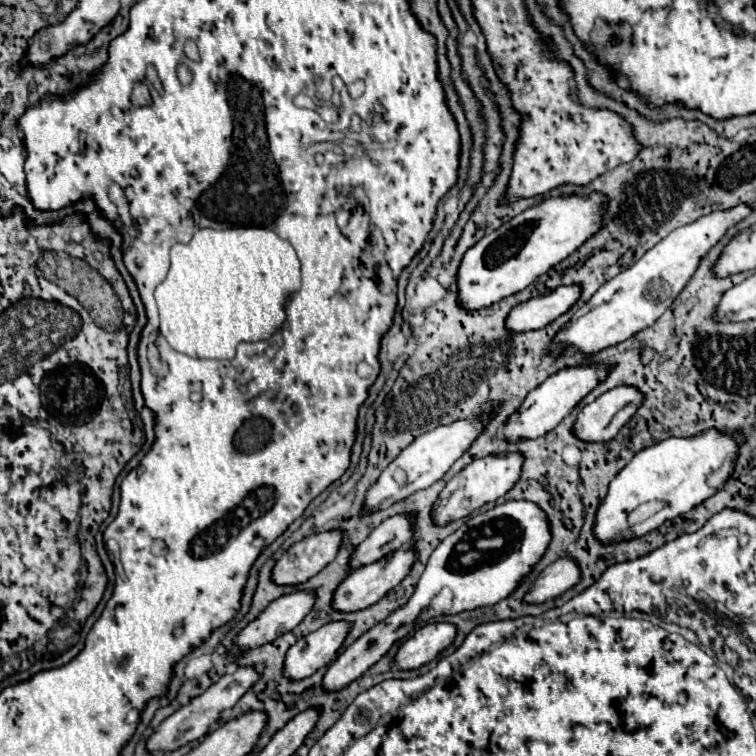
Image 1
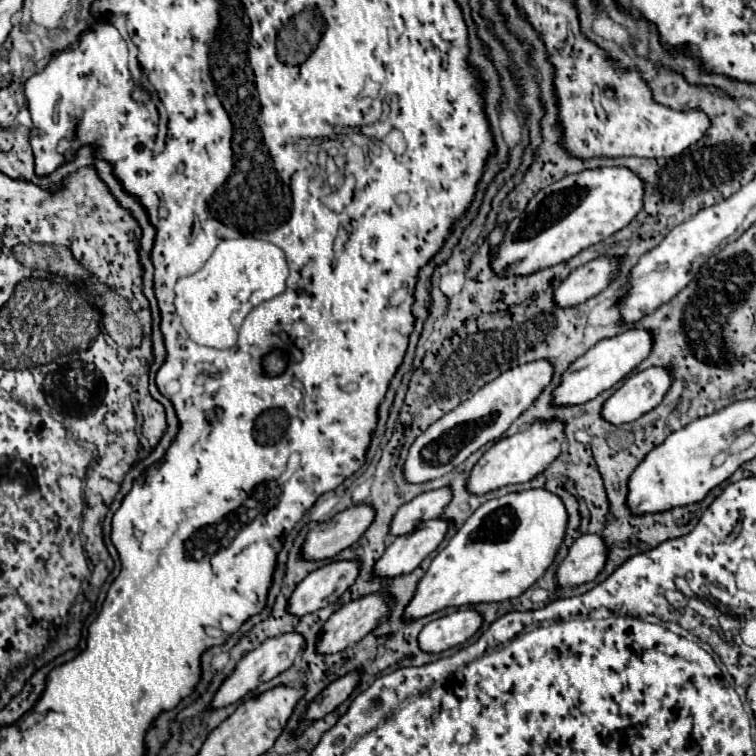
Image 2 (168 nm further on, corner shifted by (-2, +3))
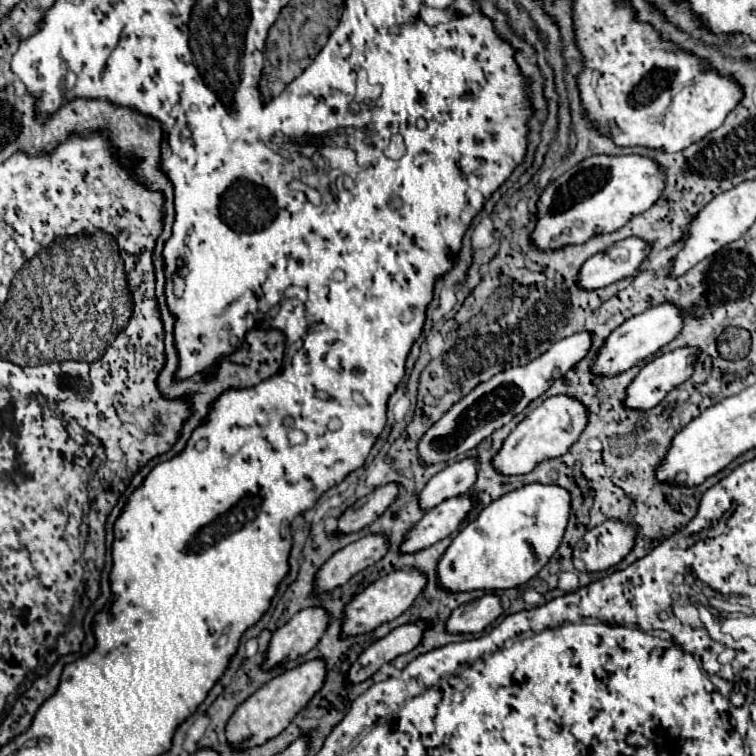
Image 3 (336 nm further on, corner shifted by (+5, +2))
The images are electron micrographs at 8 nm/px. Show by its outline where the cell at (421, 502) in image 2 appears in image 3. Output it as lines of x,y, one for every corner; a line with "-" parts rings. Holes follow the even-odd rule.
466,457
462,461
454,461
444,471
436,473
420,493
420,507
428,511
444,499
468,493
476,483
478,463
478,457

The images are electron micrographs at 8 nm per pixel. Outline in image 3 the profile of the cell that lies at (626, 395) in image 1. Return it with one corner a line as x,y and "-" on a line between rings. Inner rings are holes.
680,347
646,363
626,391
626,405
648,411
656,407
668,391
682,385
692,373
700,349

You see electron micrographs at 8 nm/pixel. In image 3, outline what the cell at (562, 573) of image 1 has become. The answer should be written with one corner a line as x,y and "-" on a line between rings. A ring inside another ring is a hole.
606,519
602,525
590,529
574,547
574,557
582,559
586,563
588,571
604,571
616,563
620,563
630,551
632,545
636,545
636,525
634,523
624,523
620,519

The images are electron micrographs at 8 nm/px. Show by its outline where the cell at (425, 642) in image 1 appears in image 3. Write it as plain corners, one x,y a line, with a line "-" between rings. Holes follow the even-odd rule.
486,593
484,597
460,605
452,611
446,629
450,633
480,633
488,625
492,625
504,613
502,601
494,593

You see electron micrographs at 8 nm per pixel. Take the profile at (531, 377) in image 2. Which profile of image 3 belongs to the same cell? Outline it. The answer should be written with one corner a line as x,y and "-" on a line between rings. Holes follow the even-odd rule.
582,331
574,333
558,343
554,343
546,353
530,361
522,367
512,367
494,375
490,381
474,387
464,399
460,399
452,409
430,427
430,431
418,443
420,461
424,465
456,459
458,455
474,449
482,439
486,439
492,431
506,425
514,415
522,413
530,401
540,397
558,377
562,377
572,365
582,361
592,347
592,333

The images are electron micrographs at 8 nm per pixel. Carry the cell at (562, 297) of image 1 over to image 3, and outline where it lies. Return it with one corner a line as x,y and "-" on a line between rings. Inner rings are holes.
626,237
612,247
590,257
580,271
578,285
582,289
600,289
638,271
640,263
648,257
650,243
640,237

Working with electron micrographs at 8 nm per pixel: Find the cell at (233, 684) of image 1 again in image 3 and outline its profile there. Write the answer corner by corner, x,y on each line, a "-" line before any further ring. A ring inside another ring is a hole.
308,607
296,613
286,625
282,625
274,635
266,651
264,669
288,663
306,655
324,635
330,623
328,611
320,607

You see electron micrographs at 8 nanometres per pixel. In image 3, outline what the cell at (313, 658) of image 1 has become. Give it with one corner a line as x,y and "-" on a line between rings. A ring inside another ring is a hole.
420,569
392,571
392,573
384,575
382,579
374,581
370,587
366,587
360,595
356,595
346,605
342,635
344,637
348,637
348,635
364,635
364,633
374,631
378,625
400,617
414,603
414,599
422,593
426,581
428,581
428,577
424,577
424,573
420,573

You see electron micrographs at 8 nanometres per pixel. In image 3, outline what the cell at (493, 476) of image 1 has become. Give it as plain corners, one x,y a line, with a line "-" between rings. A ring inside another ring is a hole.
562,393
548,397
510,433
500,453
494,457
494,465
504,475
530,473
538,463
564,455
578,441
586,425
588,425
588,407
582,401

